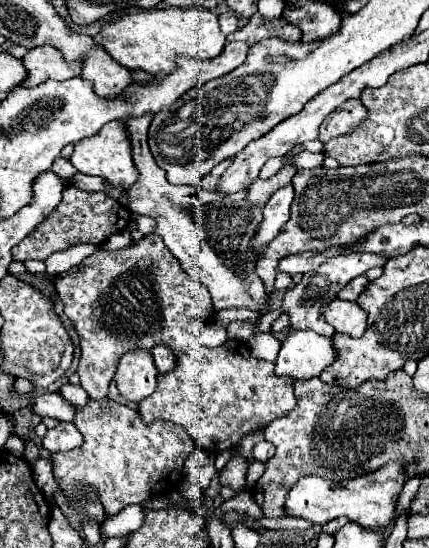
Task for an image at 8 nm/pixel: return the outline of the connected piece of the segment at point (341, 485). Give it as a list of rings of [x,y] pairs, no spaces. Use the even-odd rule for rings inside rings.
[[[392,460],[384,468],[368,472],[364,476],[356,476],[350,480],[326,480],[320,476],[306,476],[298,480],[292,490],[286,494],[284,514],[290,518],[304,518],[312,524],[328,524],[334,518],[346,516],[352,522],[358,522],[364,528],[378,528],[378,526],[392,526],[398,518],[398,498],[404,484],[412,478],[404,470],[406,460]]]

